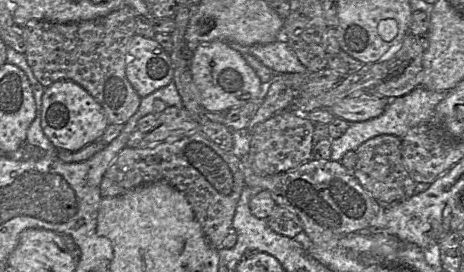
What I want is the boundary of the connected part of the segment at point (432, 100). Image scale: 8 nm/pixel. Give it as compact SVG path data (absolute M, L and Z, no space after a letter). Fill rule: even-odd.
M417 87L404 96L388 98L389 103L381 115L366 121L351 122L342 136L332 140L331 160L341 161L346 152L356 151L364 142L379 135L391 134L402 139L413 127L422 123L436 123L436 106L447 93Z

